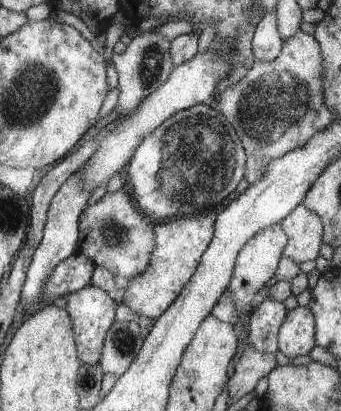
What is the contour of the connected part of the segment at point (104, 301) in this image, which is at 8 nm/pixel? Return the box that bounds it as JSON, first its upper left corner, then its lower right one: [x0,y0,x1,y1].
[65,284,118,365]

